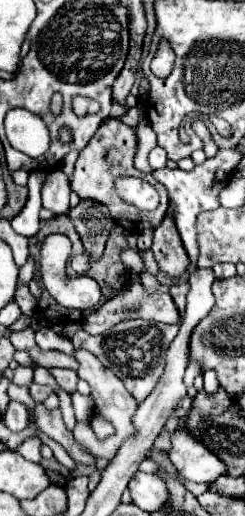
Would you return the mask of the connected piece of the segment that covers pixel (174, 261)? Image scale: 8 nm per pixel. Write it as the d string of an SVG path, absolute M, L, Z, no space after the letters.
M170 202L168 212L166 212L166 218L154 230L152 252L154 252L154 258L156 258L158 266L166 274L170 274L172 278L178 278L188 268L190 260L188 260L188 254L186 254L184 244L180 240L180 234L176 232L176 224L174 224L174 218L172 218L172 210L174 208L172 208L172 202Z

